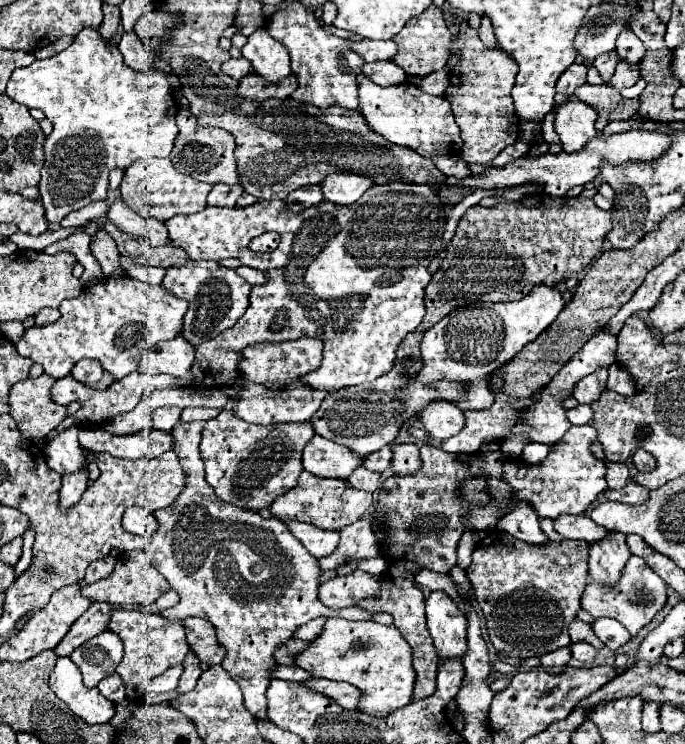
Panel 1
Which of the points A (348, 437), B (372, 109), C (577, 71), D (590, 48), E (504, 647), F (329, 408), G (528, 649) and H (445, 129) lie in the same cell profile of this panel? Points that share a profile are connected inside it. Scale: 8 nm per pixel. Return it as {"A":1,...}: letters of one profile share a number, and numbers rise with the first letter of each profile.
{"A":1,"B":2,"C":3,"D":4,"E":5,"F":1,"G":5,"H":2}

